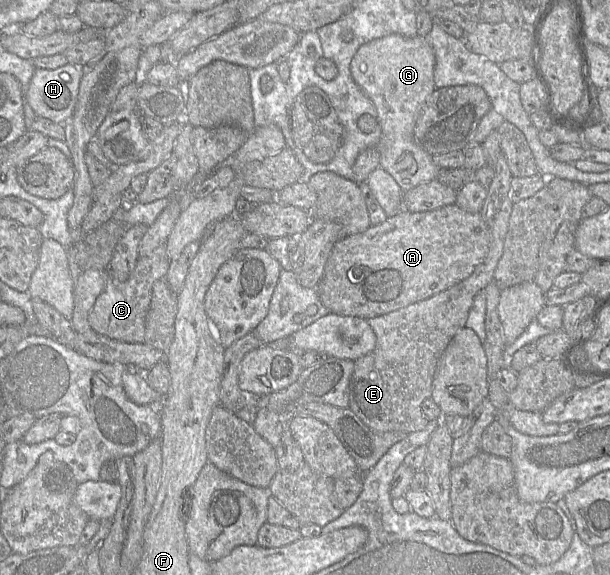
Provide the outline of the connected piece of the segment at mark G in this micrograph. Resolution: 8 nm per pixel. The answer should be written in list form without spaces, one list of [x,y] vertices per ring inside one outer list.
[[[390,34],[378,39],[374,39],[369,41],[359,47],[355,55],[353,56],[350,63],[350,72],[353,77],[355,83],[363,90],[363,92],[370,98],[370,100],[375,105],[377,111],[377,120],[379,122],[381,128],[381,137],[377,144],[377,149],[380,153],[380,167],[383,168],[386,172],[388,172],[397,184],[400,186],[402,191],[405,193],[414,187],[426,183],[428,181],[434,180],[437,178],[439,167],[433,162],[433,156],[423,150],[420,146],[418,146],[414,140],[414,127],[416,124],[416,120],[419,116],[420,110],[425,103],[426,99],[434,92],[436,89],[434,83],[434,67],[435,67],[435,54],[433,48],[427,42],[425,37],[423,36],[415,36],[415,37],[405,37],[400,34]]]

